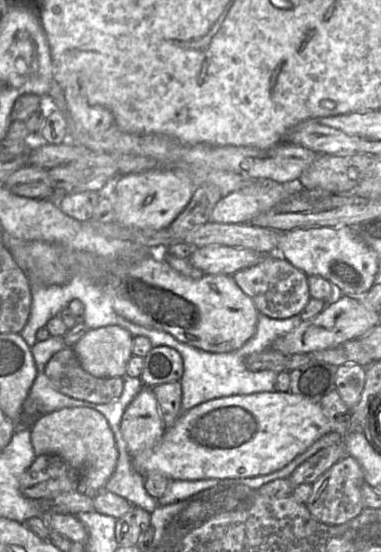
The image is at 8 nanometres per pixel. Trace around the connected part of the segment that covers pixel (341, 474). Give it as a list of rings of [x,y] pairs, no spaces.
[[[347,455],[317,478],[312,484],[312,493],[305,505],[310,514],[324,524],[344,524],[359,515],[365,508],[361,495],[364,482],[361,465],[355,458]]]

